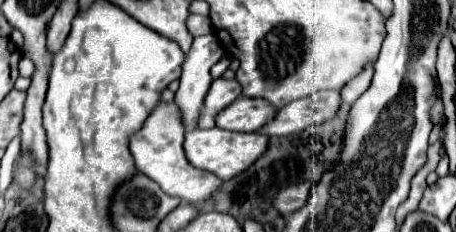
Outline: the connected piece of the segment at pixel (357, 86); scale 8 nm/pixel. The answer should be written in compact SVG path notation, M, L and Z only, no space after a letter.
M365 64L359 76L355 76L353 80L349 80L349 84L345 84L345 88L341 90L341 100L345 104L353 104L369 88L371 76L373 76L373 64Z

